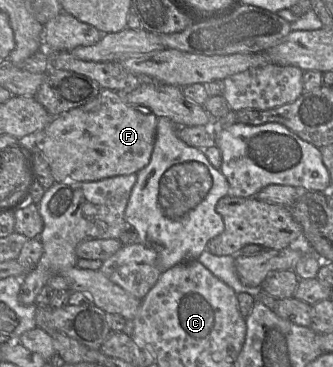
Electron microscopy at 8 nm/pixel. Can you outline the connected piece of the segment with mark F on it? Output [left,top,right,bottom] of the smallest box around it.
[31,88,158,182]

